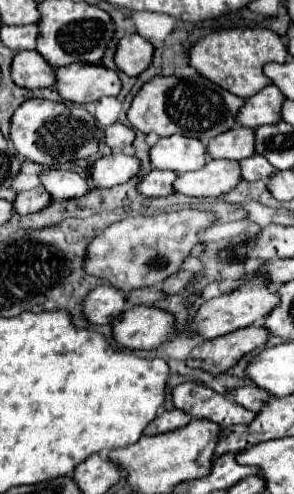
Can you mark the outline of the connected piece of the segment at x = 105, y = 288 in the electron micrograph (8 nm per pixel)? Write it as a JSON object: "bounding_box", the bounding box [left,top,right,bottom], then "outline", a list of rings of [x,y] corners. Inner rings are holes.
{"bounding_box":[82,283,126,325],"outline":[[[110,283],[98,285],[98,289],[92,289],[86,295],[86,301],[82,301],[82,315],[92,325],[108,325],[124,309],[126,309],[124,293],[112,287]]]}

